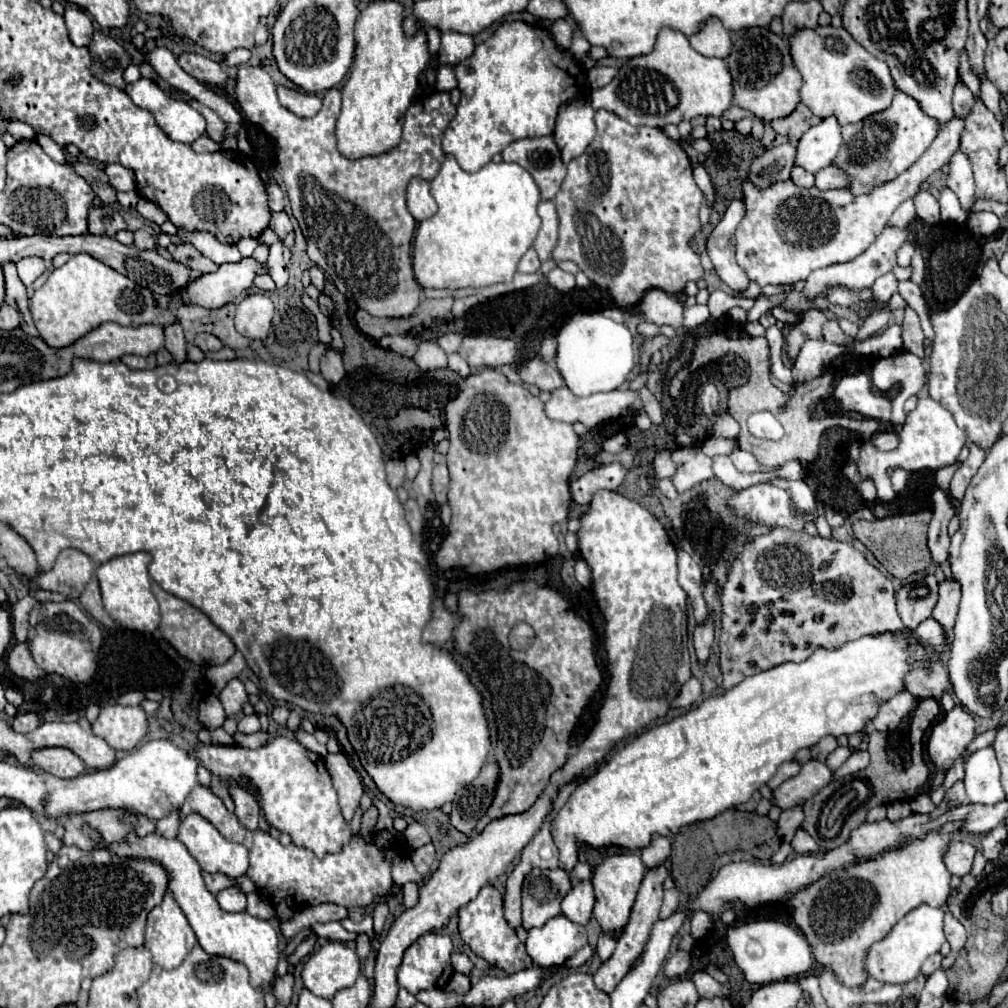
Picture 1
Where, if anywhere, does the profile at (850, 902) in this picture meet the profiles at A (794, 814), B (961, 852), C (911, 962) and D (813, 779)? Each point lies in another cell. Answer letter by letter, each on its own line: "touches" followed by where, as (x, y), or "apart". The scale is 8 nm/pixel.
A: apart
B: touches (945, 854)
C: touches (891, 928)
D: apart

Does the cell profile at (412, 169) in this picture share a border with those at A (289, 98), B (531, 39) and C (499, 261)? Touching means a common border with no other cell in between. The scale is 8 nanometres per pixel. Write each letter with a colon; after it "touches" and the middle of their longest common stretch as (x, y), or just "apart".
A: touches (293, 112)
B: touches (445, 130)
C: touches (411, 258)

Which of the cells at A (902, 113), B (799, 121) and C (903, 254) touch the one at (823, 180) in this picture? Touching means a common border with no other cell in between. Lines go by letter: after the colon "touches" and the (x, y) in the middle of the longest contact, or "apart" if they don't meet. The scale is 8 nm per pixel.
A: touches (843, 172)
B: apart
C: apart

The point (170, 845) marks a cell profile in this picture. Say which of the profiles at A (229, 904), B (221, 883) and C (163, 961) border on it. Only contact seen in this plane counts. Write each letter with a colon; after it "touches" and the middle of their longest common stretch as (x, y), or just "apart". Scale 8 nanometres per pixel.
A: touches (226, 911)
B: touches (205, 885)
C: touches (184, 915)

